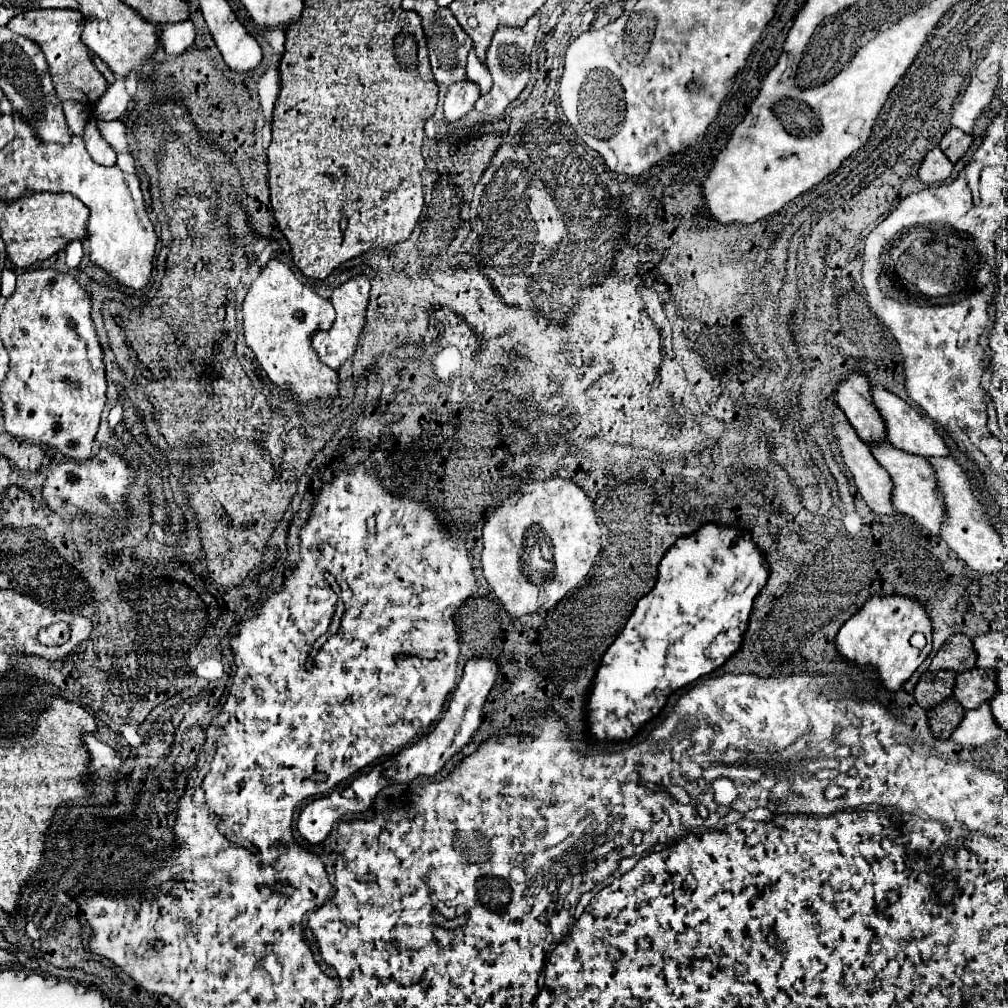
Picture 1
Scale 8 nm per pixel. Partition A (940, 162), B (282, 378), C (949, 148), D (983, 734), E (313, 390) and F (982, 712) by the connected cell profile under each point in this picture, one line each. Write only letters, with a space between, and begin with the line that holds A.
A
B E
C
D F

